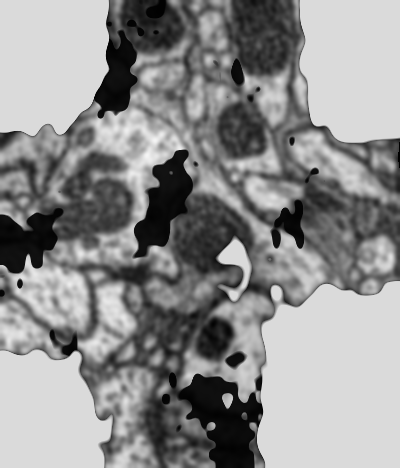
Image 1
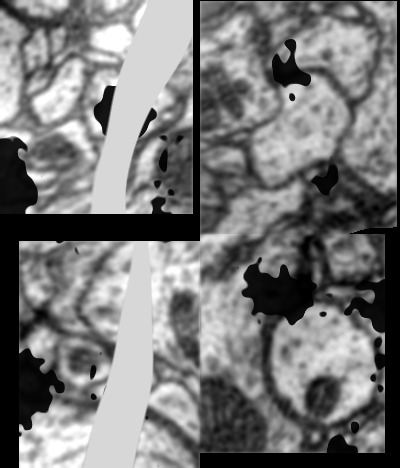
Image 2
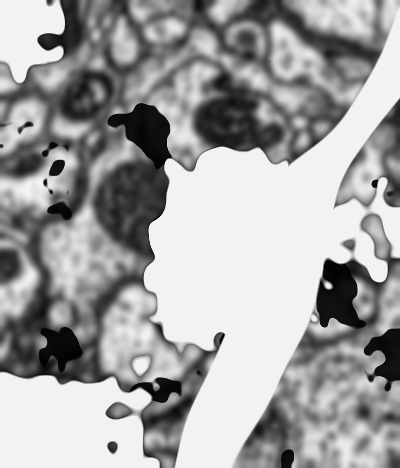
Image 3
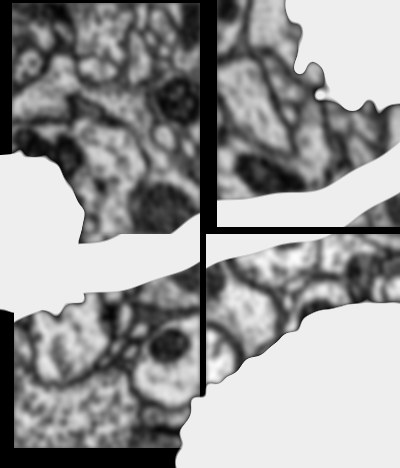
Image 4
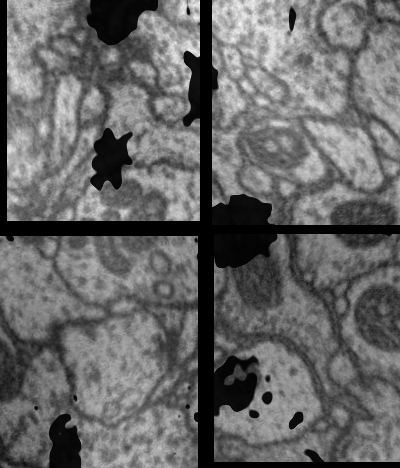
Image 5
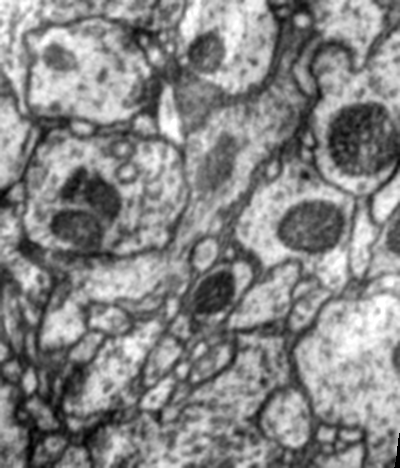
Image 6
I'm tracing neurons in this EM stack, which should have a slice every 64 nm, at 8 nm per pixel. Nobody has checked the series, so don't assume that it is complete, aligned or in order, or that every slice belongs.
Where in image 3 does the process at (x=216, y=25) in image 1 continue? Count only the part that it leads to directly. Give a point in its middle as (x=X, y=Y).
(x=100, y=2)

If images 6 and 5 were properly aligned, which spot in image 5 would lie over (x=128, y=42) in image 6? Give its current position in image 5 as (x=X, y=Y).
(x=140, y=397)

